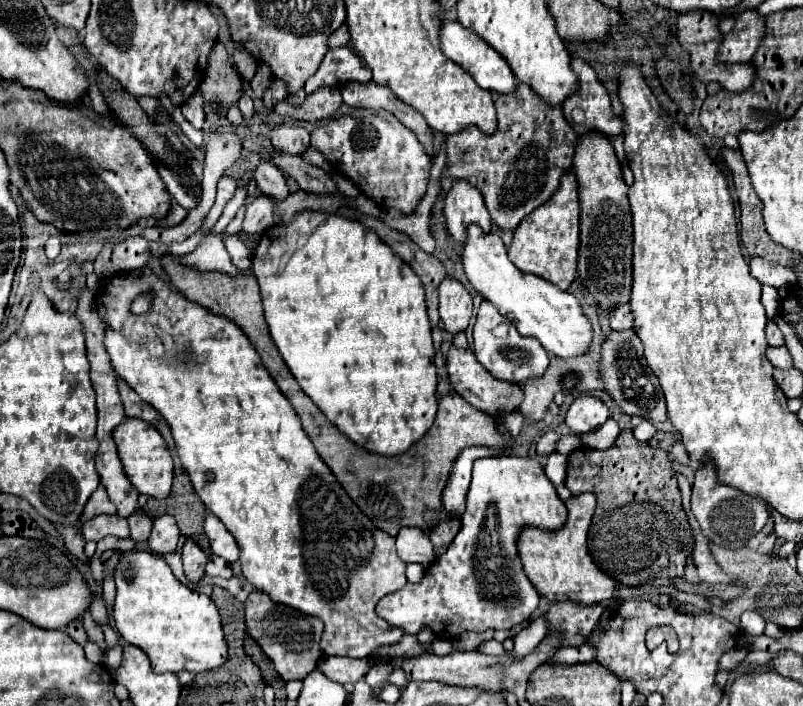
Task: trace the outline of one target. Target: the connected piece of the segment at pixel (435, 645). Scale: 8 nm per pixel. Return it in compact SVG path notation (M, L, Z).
M436 637L434 642L431 645L431 651L435 655L448 655L454 650L454 645L450 639L440 639L440 637Z

